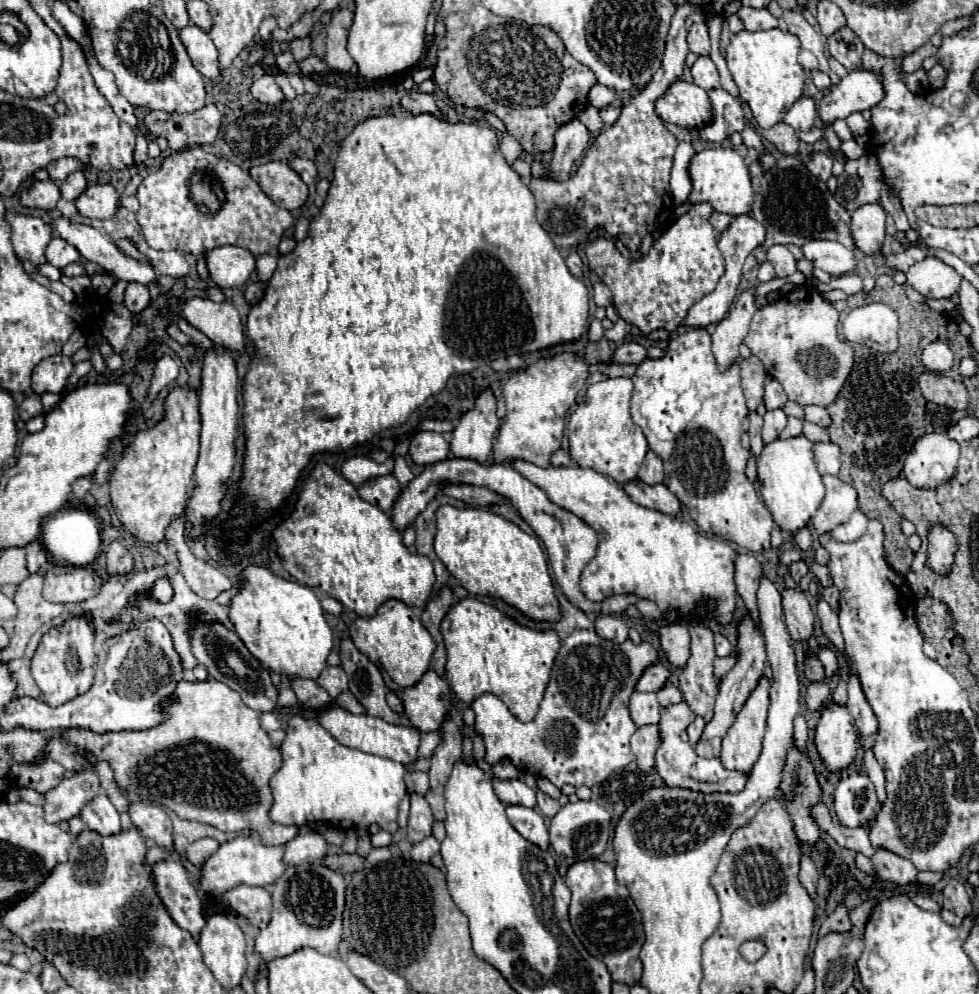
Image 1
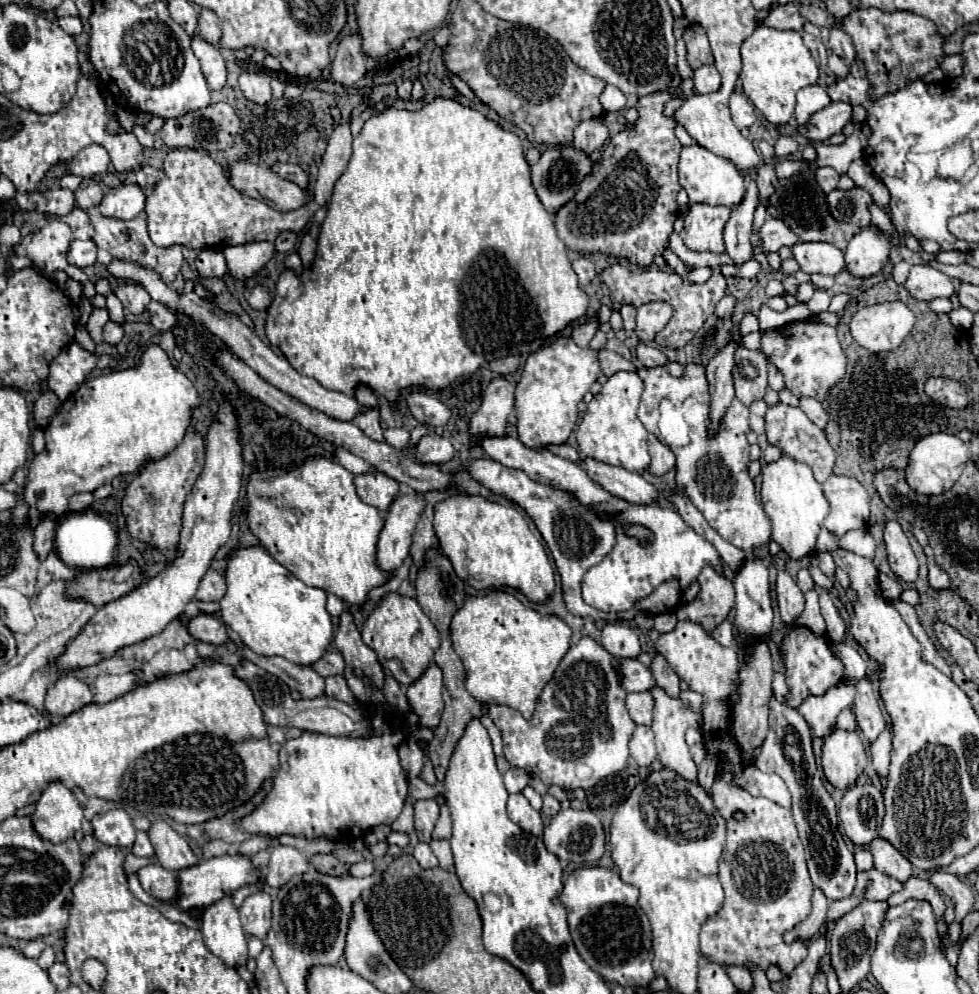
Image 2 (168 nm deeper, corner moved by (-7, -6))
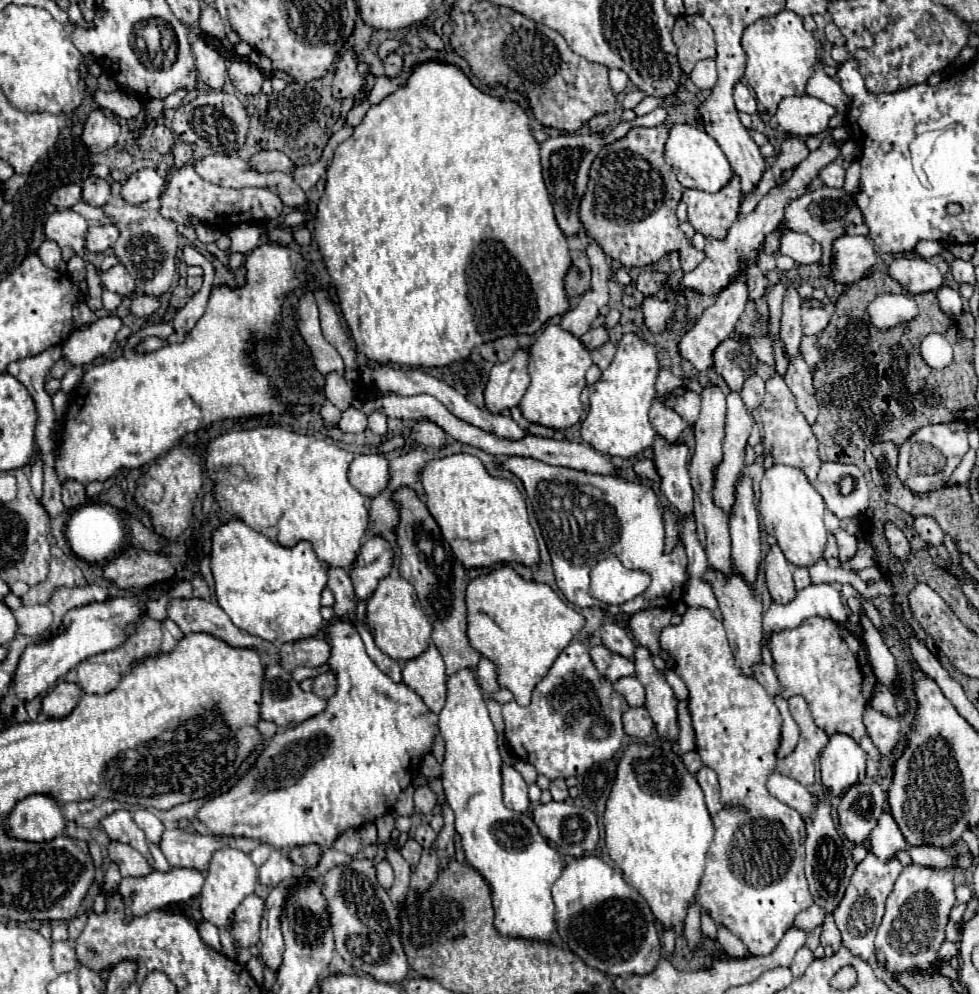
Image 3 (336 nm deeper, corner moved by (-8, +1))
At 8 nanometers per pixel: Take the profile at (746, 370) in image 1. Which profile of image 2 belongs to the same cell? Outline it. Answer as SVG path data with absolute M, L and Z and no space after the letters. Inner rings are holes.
M744 346L738 348L734 386L736 398L746 406L764 398L768 386L768 360L760 350L746 350Z

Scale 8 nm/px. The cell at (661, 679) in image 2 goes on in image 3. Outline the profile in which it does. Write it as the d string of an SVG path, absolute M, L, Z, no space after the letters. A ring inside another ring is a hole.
M647 609L647 611L637 611L629 617L629 629L637 643L645 645L653 655L659 655L659 633L663 627L671 623L673 609Z

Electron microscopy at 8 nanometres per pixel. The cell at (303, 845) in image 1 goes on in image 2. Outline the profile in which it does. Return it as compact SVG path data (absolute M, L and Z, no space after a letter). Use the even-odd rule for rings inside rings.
M274 846L270 848L270 854L272 858L270 858L268 872L266 872L266 884L272 888L280 888L292 876L302 874L312 868L308 858L292 846Z

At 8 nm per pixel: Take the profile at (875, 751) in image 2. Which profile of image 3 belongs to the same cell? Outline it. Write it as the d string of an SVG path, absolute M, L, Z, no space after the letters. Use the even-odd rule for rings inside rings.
M877 685L875 689L875 697L871 699L871 707L889 715L889 717L897 717L897 711L895 711L895 699L893 695L889 693L889 689L885 685Z

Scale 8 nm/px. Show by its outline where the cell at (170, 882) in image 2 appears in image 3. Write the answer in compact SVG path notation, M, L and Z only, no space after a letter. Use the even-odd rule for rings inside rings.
M109 841L107 851L109 851L109 859L117 863L123 877L143 877L153 871L153 867L147 865L145 857L127 843Z

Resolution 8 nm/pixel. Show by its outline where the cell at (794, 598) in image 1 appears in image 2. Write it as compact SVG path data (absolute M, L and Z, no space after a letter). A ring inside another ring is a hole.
M778 572L776 594L778 594L778 606L780 606L782 620L786 624L794 624L798 616L804 612L804 594L788 572Z

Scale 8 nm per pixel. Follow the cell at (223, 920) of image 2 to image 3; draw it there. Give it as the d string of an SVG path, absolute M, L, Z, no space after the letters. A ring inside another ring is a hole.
M229 847L215 851L199 897L203 919L213 923L215 927L231 927L235 905L239 905L247 895L251 895L255 891L255 885L257 885L257 867L253 865L247 853L239 849L229 849Z

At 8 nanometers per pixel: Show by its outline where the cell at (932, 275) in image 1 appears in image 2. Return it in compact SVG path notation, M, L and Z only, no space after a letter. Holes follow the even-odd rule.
M926 264L912 266L904 286L910 292L910 296L926 302L932 298L950 298L952 294L956 294L952 278L948 278L940 270L934 270Z

